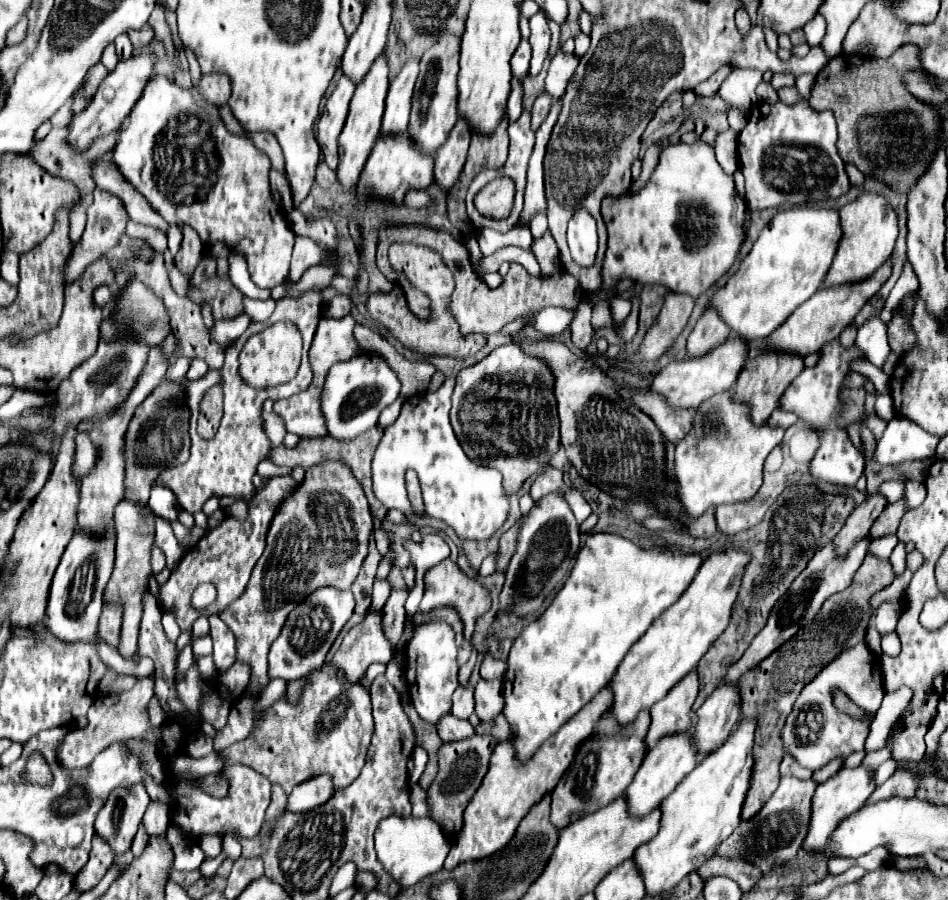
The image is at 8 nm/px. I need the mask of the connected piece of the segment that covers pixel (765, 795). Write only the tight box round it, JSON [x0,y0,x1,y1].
[740,554,894,820]

